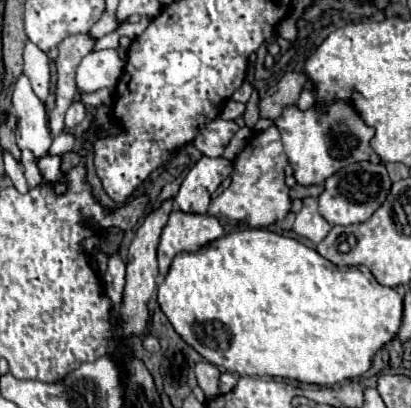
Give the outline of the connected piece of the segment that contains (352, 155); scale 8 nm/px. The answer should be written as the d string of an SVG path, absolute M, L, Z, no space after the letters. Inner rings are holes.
M347 101L329 105L331 107L327 111L313 107L307 111L299 111L295 105L285 107L281 117L275 121L281 133L283 149L289 157L289 165L297 173L299 185L323 185L327 177L331 177L333 173L355 161L371 161L371 163L381 161L369 145L375 131L361 121L353 105Z

